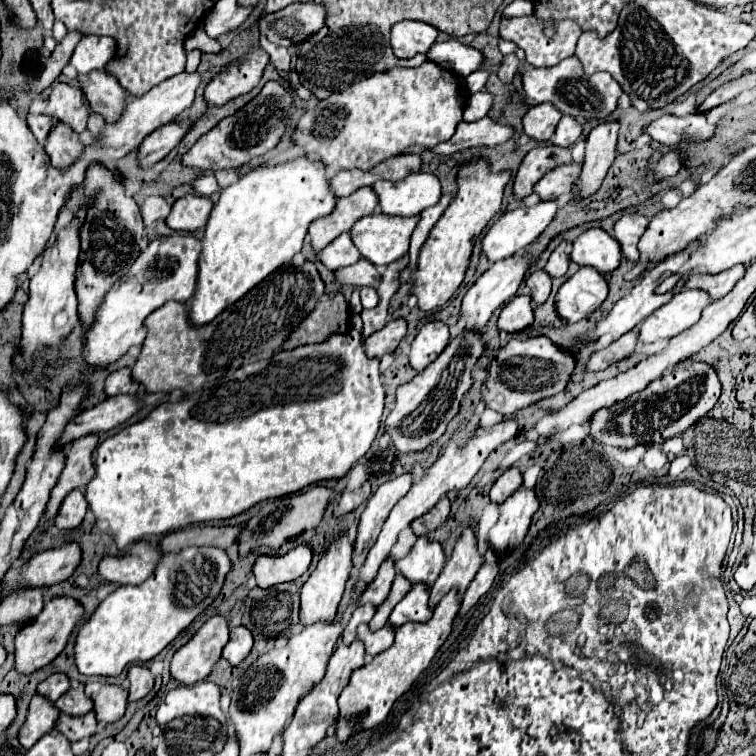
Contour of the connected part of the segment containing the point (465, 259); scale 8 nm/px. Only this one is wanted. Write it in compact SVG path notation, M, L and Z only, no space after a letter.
M476 160L462 168L458 176L458 194L446 208L444 216L430 230L424 246L420 248L416 270L412 272L412 288L410 294L418 298L418 308L424 312L442 308L458 286L464 280L464 274L470 266L470 256L474 248L474 240L482 234L490 218L500 210L504 186L510 180L510 172L492 174L486 160Z

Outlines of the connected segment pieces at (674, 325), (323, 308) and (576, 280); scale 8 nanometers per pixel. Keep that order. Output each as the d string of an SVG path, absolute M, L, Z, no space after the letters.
M680 290L670 302L638 324L638 340L650 344L684 332L700 318L702 308L710 302L710 296L702 290Z
M336 294L334 298L330 298L328 302L320 302L312 312L310 312L310 316L306 316L306 320L302 320L302 324L298 324L298 328L294 328L294 332L290 332L290 340L286 340L286 344L282 344L282 348L278 350L278 352L282 352L282 350L292 350L292 348L296 348L296 346L304 346L304 344L316 344L316 342L326 342L328 340L328 336L330 334L338 334L338 332L348 332L350 330L350 316L352 316L352 310L350 310L350 304L344 300L344 296L342 294Z
M582 266L560 286L556 294L556 312L566 322L580 322L600 308L606 296L608 284L604 276L592 266Z

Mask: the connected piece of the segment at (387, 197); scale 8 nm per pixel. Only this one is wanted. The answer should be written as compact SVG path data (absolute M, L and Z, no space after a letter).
M410 174L406 180L374 184L380 210L388 216L418 216L428 206L438 204L440 182L432 174Z

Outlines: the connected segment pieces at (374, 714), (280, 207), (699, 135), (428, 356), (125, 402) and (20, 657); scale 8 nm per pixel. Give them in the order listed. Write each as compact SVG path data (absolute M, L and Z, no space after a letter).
M452 588L452 592L446 594L440 600L440 604L434 608L434 616L428 622L422 624L408 622L406 626L398 628L394 644L382 654L374 656L370 664L358 668L352 674L350 684L344 688L344 692L338 698L340 714L336 720L336 736L340 742L348 740L354 732L374 728L386 720L392 704L414 684L414 680L422 674L422 670L430 666L434 654L450 636L454 618L460 610L460 602L462 598L458 596L458 588Z
M296 158L276 166L260 166L222 190L204 228L198 260L198 284L188 302L190 324L210 324L230 304L238 302L268 274L288 264L300 252L310 222L334 210L336 196L328 188L322 162Z
M700 112L686 114L686 116L672 116L664 114L652 124L648 124L646 134L666 146L676 146L682 138L692 140L706 140L714 134L714 126L706 122L706 116Z
M428 322L416 334L410 346L410 366L416 372L422 372L430 362L434 362L440 352L450 342L450 332L444 322Z
M114 396L114 398L106 398L94 408L82 410L66 424L62 436L56 442L56 450L68 448L78 438L84 438L90 434L104 434L120 426L138 408L140 408L140 402L136 400L136 396Z
M54 598L44 604L38 618L26 622L14 636L14 660L18 674L32 674L50 664L66 646L70 632L82 618L82 606L72 598Z

